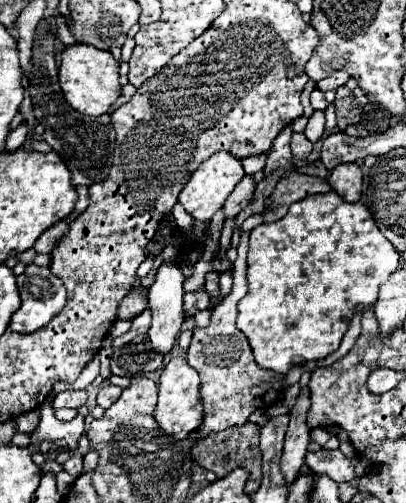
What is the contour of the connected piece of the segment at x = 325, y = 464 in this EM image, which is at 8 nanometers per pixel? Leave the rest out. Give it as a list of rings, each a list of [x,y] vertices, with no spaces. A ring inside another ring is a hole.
[[[321,449],[317,453],[307,453],[305,465],[319,475],[327,475],[335,483],[347,483],[371,471],[371,461],[363,457],[347,459],[339,449],[337,451]]]

